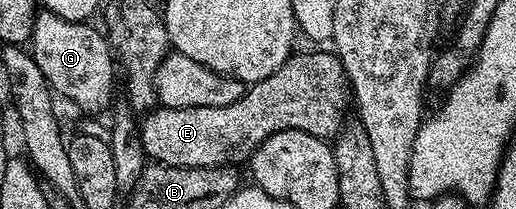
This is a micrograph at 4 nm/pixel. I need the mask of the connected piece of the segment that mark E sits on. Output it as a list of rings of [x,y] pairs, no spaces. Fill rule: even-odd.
[[[328,51],[293,53],[270,77],[251,84],[240,98],[221,107],[166,107],[157,106],[139,120],[140,140],[145,156],[153,164],[178,167],[222,167],[239,165],[251,159],[254,149],[279,131],[298,129],[325,141],[339,135],[346,122],[344,106],[350,103],[350,80],[340,64],[340,56]]]

